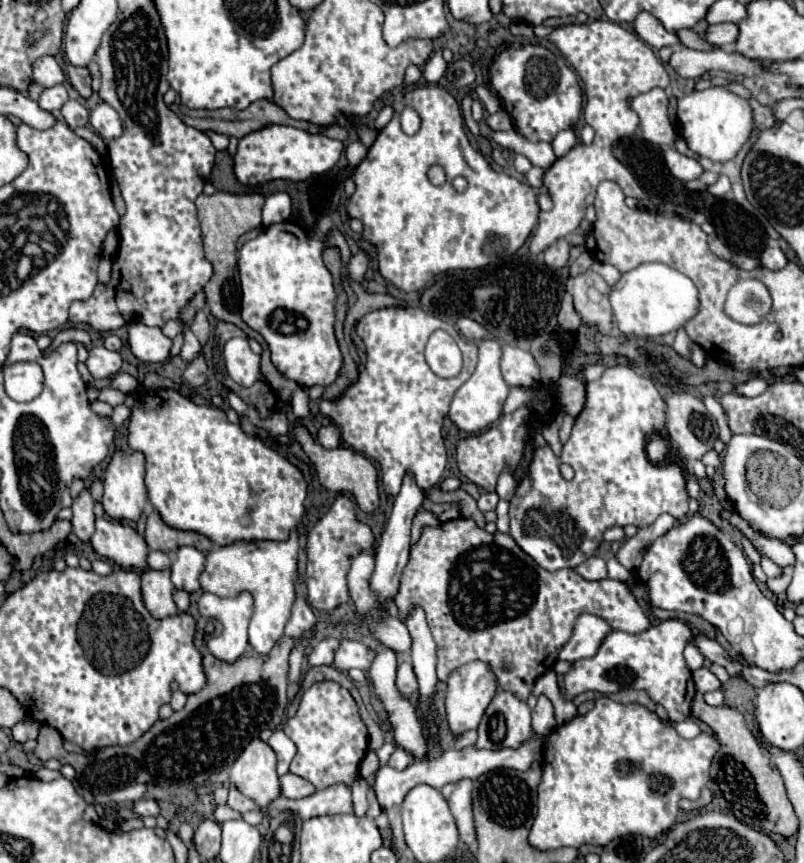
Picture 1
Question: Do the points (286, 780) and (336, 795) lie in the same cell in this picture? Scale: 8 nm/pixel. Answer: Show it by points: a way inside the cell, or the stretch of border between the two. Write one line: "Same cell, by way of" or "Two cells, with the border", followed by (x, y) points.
Two cells, with the border (281, 796), (293, 800), (303, 799), (304, 797), (309, 797), (310, 795), (313, 795), (314, 793), (316, 793), (317, 790)

